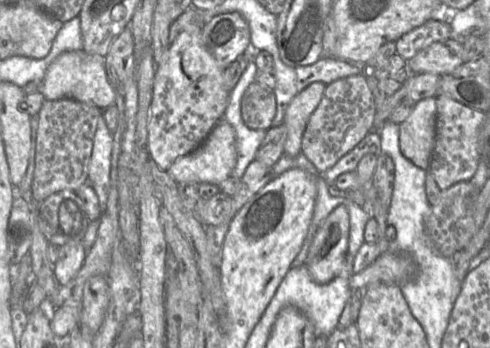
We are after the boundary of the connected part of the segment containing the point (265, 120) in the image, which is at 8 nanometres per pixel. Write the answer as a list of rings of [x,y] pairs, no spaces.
[[[252,83],[241,99],[241,116],[245,125],[254,130],[267,131],[276,115],[276,97],[273,89]]]

